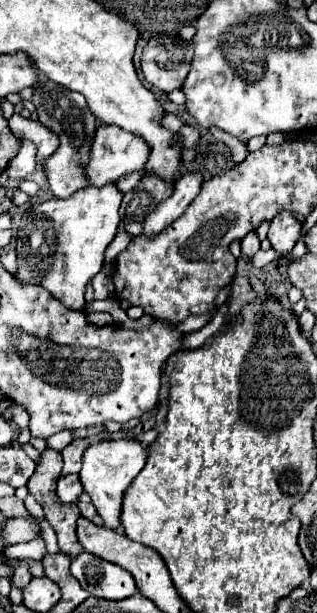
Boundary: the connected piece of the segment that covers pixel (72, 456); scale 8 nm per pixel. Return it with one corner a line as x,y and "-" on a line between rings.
76,439
72,441
66,449
62,449
62,457
64,457
64,469
62,475
68,473
80,473
80,463
82,463
82,453
84,449
90,445
90,439

